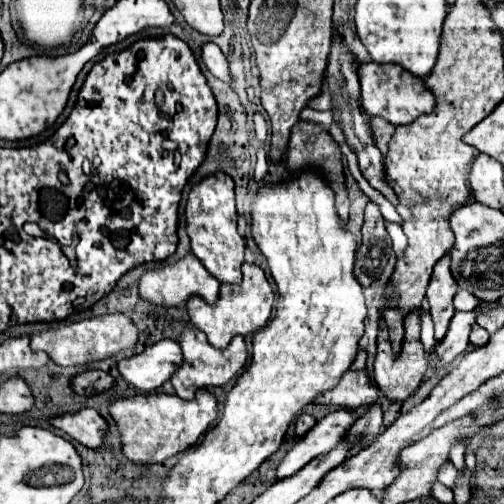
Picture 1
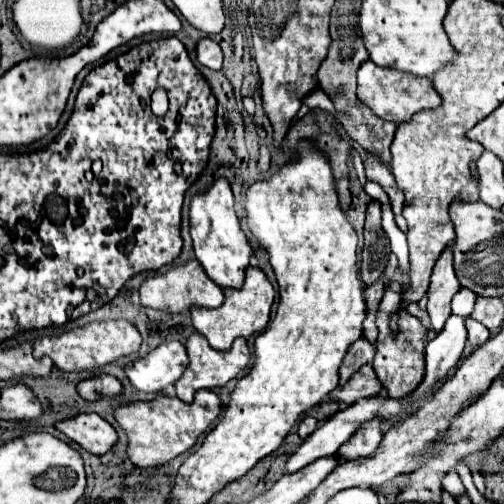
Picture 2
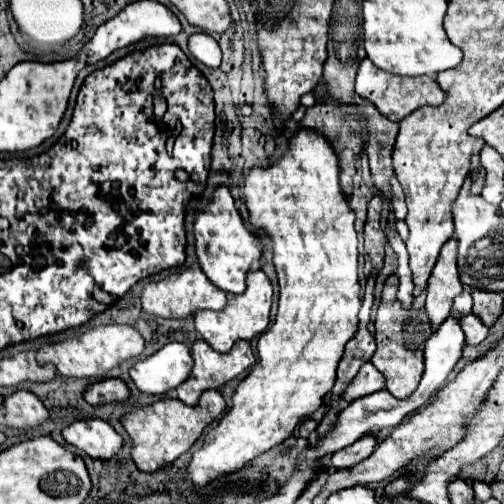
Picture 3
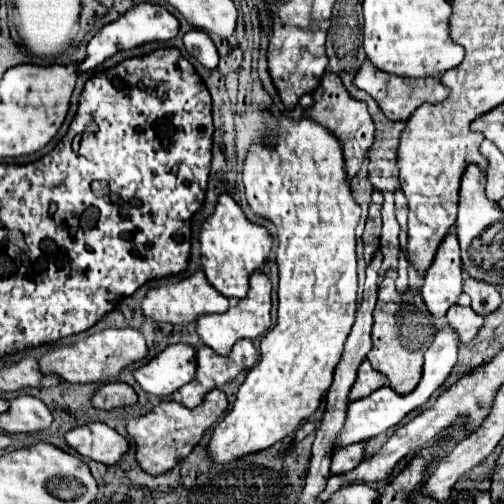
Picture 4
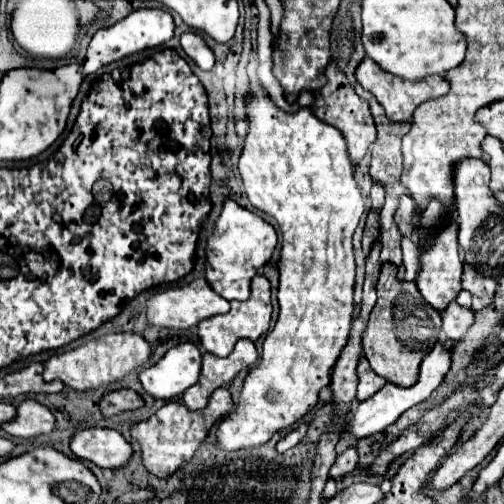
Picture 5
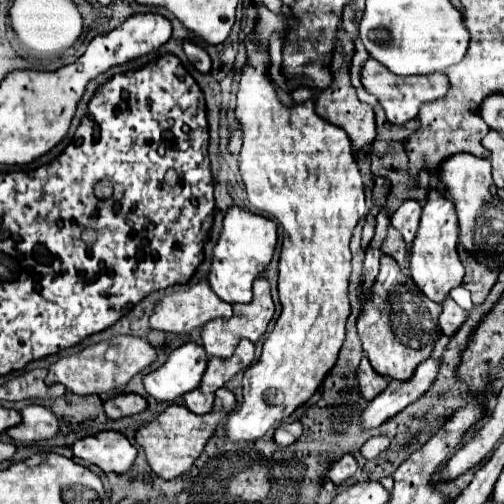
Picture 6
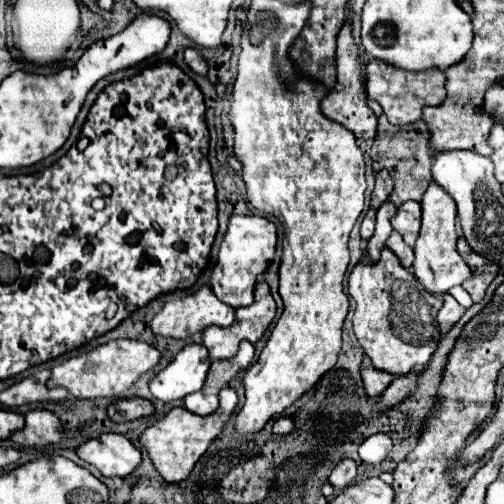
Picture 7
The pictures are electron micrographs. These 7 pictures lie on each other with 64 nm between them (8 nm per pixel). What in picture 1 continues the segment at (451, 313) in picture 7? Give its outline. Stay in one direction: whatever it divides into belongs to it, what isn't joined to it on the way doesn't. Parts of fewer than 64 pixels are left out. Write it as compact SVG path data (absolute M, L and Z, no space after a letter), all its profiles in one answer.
M478 324L472 326L472 332L470 332L470 342L474 346L484 346L488 342L488 332L484 328L480 328Z

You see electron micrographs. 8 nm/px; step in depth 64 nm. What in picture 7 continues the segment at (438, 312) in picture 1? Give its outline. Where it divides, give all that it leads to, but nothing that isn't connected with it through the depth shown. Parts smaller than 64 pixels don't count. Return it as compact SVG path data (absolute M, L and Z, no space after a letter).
M430 182L428 190L422 196L420 206L422 206L422 230L414 246L416 260L412 264L412 270L428 292L446 294L452 286L460 286L464 280L472 278L472 270L468 268L468 264L464 264L456 250L458 240L456 202L452 200L452 196L444 192L444 188L440 188L436 182Z

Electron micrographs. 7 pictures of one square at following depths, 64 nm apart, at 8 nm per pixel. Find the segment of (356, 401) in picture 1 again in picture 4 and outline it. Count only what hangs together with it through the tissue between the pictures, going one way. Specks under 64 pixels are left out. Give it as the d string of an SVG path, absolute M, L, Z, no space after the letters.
M364 360L358 368L358 380L356 384L352 386L352 392L350 392L350 400L360 400L364 396L370 396L372 392L376 392L378 388L386 386L388 384L388 378L382 376L380 372L372 370L370 362Z

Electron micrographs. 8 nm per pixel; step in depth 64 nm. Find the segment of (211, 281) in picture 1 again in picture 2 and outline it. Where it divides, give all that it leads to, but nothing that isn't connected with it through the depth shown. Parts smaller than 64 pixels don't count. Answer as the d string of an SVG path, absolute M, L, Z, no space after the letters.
M190 260L184 266L170 268L166 274L148 276L144 280L144 284L140 286L140 302L144 308L154 308L154 310L160 310L166 314L180 314L194 306L198 306L198 308L222 306L224 290L206 276L206 272L204 272L204 268L200 268L198 260Z

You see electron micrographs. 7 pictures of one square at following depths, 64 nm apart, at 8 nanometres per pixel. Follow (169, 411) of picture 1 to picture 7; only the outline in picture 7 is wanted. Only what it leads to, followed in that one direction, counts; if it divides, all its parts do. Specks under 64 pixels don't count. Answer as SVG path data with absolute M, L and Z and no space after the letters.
M224 388L220 392L220 406L214 414L196 416L196 414L188 412L186 408L174 408L162 420L158 420L156 424L152 424L150 428L146 428L142 432L140 442L146 448L150 460L154 462L156 470L162 474L164 480L180 482L180 480L188 478L188 474L192 472L198 458L208 450L208 446L214 442L214 438L218 438L218 434L224 430L226 420L232 416L236 404L238 404L236 390Z

